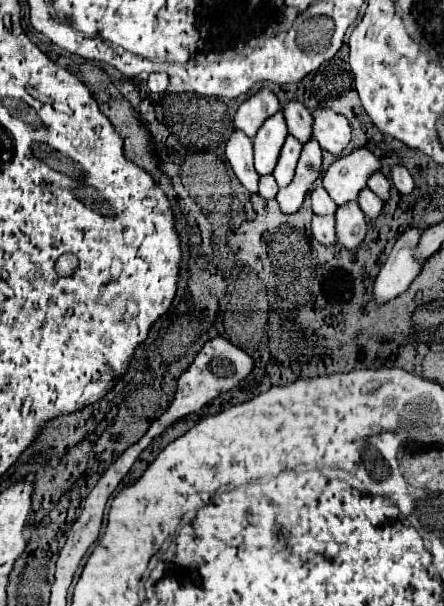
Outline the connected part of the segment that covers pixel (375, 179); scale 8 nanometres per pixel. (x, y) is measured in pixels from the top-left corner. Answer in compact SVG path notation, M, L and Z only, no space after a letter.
M376 171L368 177L368 187L372 187L372 191L382 199L386 201L388 199L388 189L390 189L390 183L388 179L382 175L382 171Z

